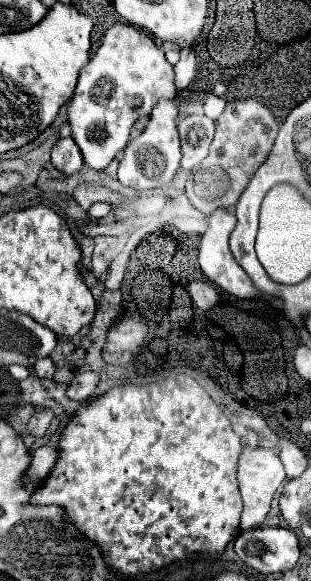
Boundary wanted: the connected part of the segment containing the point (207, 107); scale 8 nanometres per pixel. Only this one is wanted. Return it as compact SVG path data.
M209 94L204 102L204 111L206 116L214 119L221 114L226 107L226 99Z

